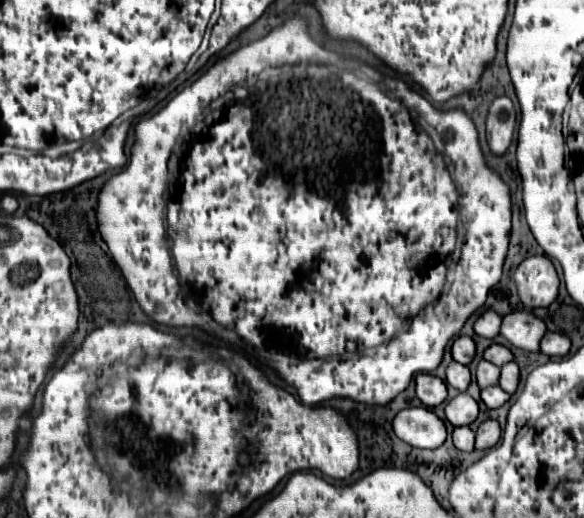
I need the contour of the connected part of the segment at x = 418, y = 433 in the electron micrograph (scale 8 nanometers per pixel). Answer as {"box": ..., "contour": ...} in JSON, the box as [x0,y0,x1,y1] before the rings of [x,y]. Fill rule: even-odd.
{"box":[392,407,446,449],"contour":[[[426,407],[402,409],[392,421],[394,433],[412,447],[438,449],[446,441],[446,425]]]}

